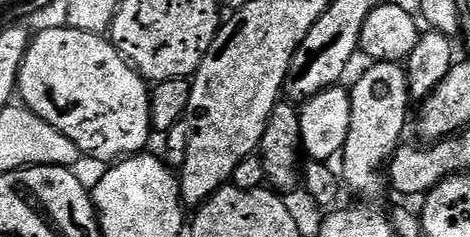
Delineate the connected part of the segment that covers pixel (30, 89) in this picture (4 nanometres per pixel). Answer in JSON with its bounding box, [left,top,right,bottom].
[16,26,151,165]

